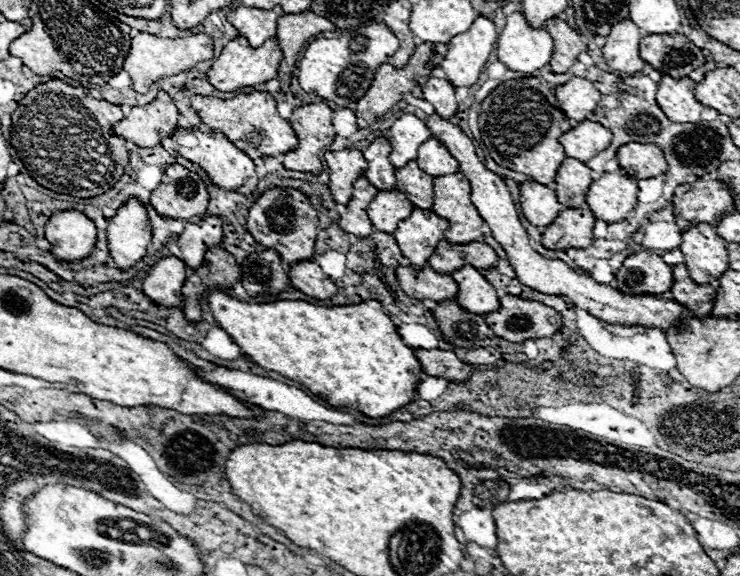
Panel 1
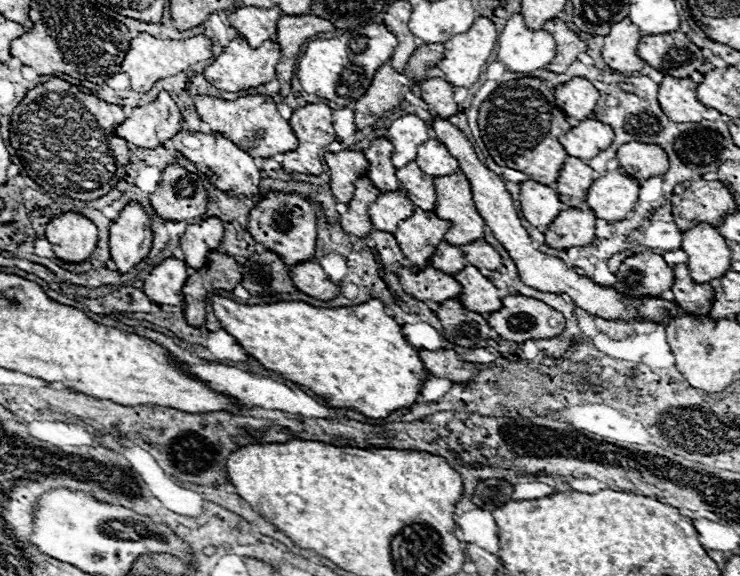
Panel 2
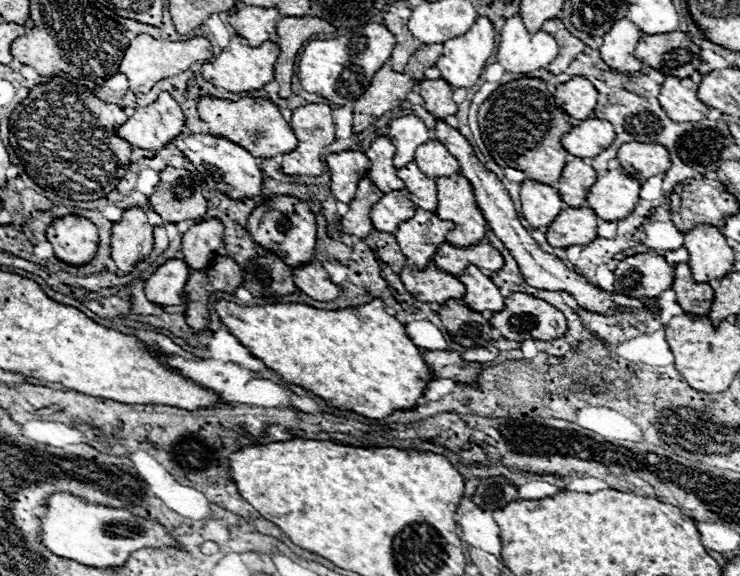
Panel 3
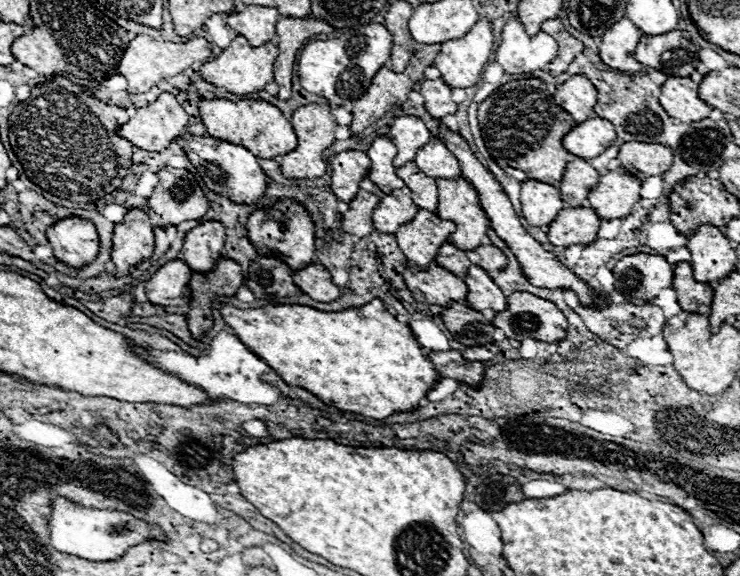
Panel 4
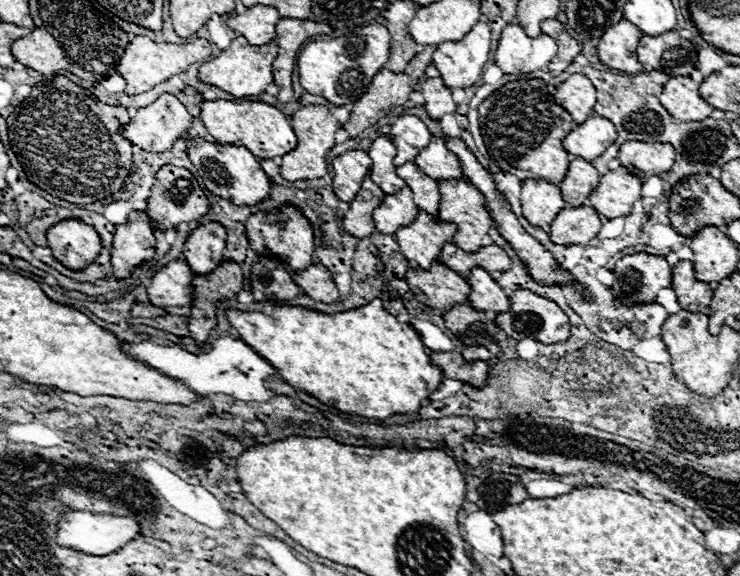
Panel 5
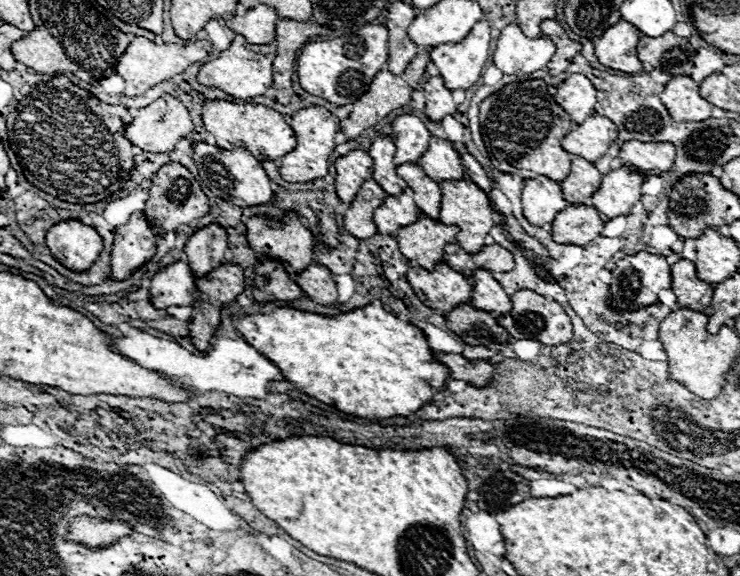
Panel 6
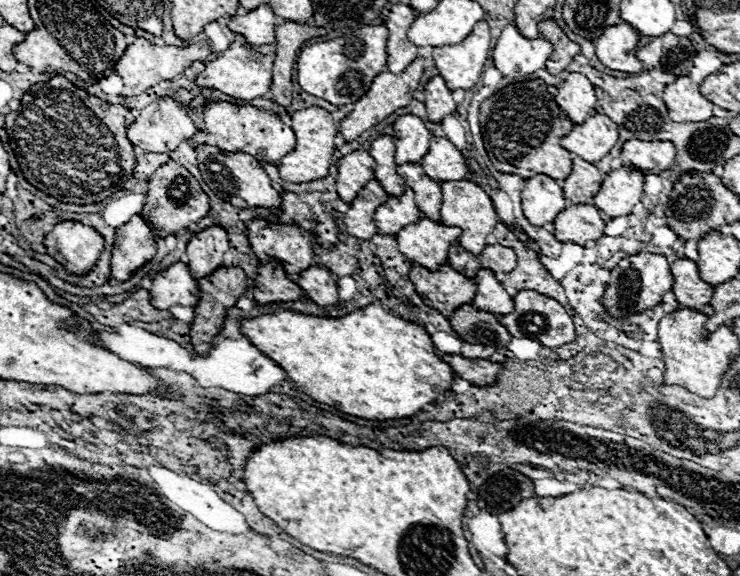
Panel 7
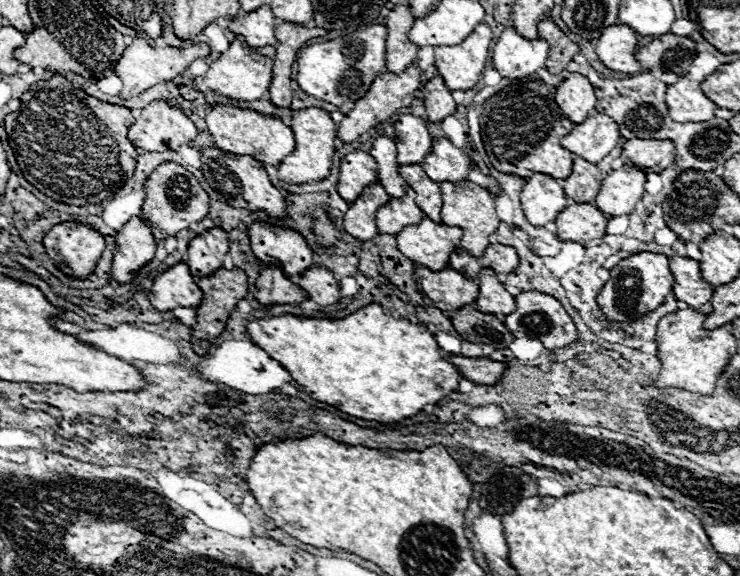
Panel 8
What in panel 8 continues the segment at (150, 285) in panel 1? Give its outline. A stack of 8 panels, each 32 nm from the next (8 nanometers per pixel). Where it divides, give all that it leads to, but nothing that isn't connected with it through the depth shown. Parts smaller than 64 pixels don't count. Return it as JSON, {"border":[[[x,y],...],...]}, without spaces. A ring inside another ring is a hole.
{"border":[[[180,262],[156,276],[150,288],[150,302],[160,312],[172,310],[176,306],[198,308],[202,302],[202,292],[188,266]]]}

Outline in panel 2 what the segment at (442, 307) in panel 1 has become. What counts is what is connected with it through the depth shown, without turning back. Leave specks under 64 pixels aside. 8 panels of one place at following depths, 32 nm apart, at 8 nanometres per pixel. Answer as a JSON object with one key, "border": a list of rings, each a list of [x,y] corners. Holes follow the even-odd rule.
{"border":[[[458,300],[442,302],[434,314],[442,324],[444,338],[458,346],[474,348],[480,340],[496,338],[496,332],[488,326],[486,318],[466,310]]]}

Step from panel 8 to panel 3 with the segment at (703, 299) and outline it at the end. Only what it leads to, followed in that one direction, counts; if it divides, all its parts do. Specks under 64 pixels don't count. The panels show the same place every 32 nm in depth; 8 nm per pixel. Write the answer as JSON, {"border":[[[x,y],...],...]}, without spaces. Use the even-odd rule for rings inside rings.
{"border":[[[676,264],[674,276],[676,280],[672,284],[672,290],[676,292],[676,302],[682,306],[682,310],[692,314],[708,314],[714,300],[712,286],[694,282],[688,264]]]}

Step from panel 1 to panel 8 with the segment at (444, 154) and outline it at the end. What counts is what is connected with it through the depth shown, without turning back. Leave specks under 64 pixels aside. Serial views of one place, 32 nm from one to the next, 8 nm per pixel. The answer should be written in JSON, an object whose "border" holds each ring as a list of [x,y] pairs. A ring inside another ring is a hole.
{"border":[[[446,138],[432,140],[432,156],[424,158],[420,164],[430,180],[434,182],[460,182],[468,178],[470,172],[470,158],[462,148],[456,148]]]}

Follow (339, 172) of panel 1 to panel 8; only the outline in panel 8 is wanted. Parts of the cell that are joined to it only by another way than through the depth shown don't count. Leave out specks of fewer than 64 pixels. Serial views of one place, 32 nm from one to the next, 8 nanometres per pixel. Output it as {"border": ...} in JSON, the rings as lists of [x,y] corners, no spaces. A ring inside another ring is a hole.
{"border":[[[356,150],[352,154],[346,154],[340,160],[340,176],[338,176],[338,184],[336,184],[338,194],[346,202],[356,200],[356,196],[360,196],[360,192],[368,184],[378,182],[376,170],[378,170],[378,164],[368,152]]]}

